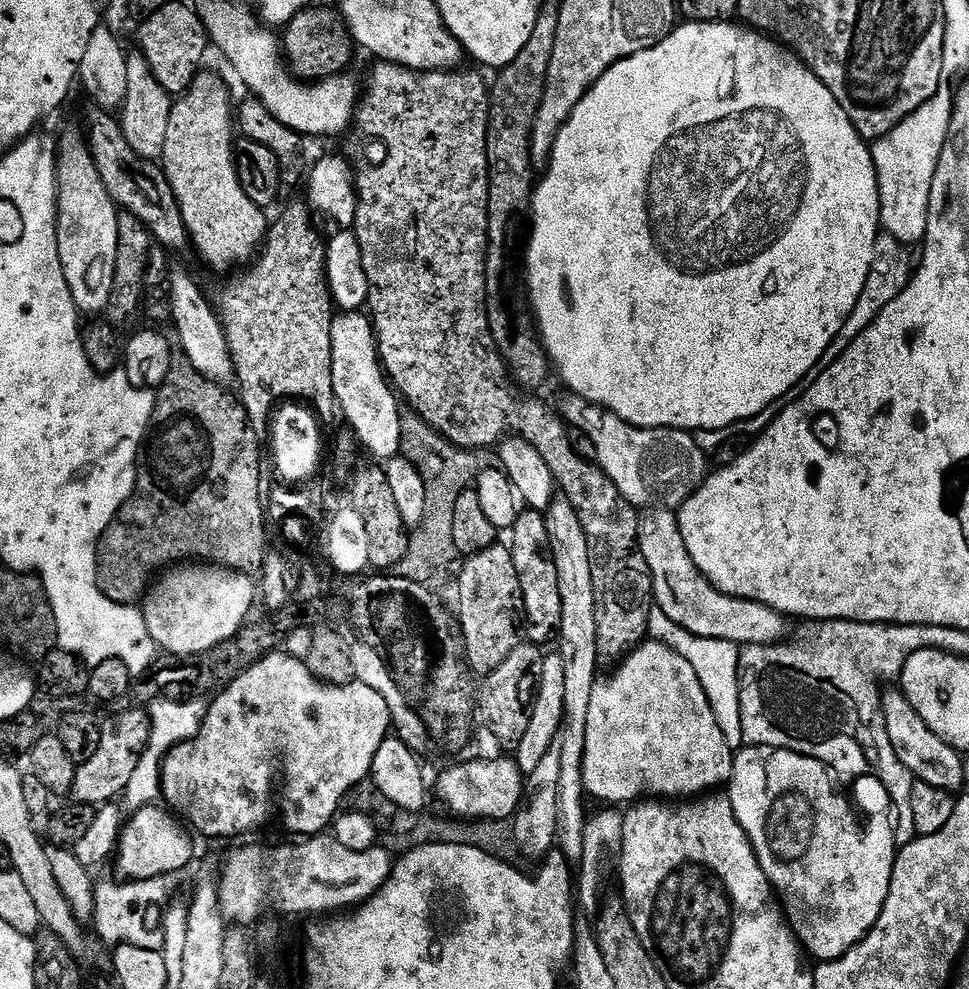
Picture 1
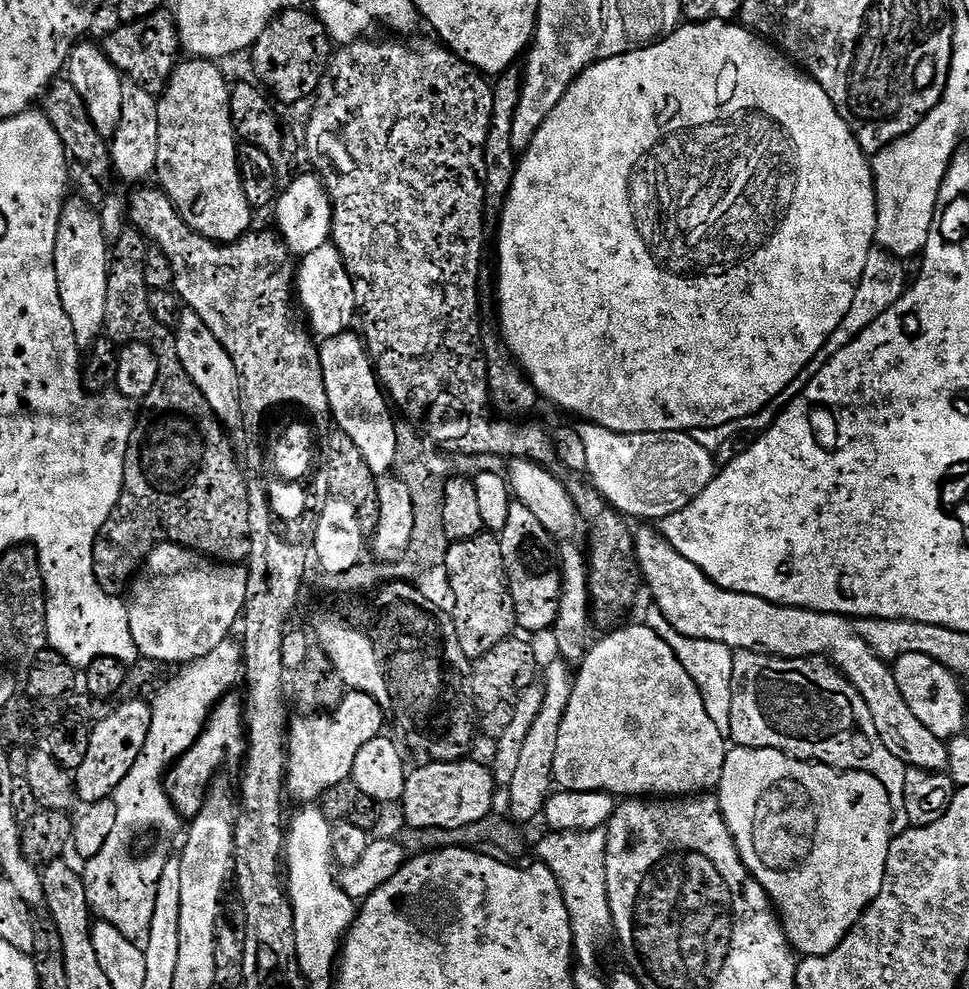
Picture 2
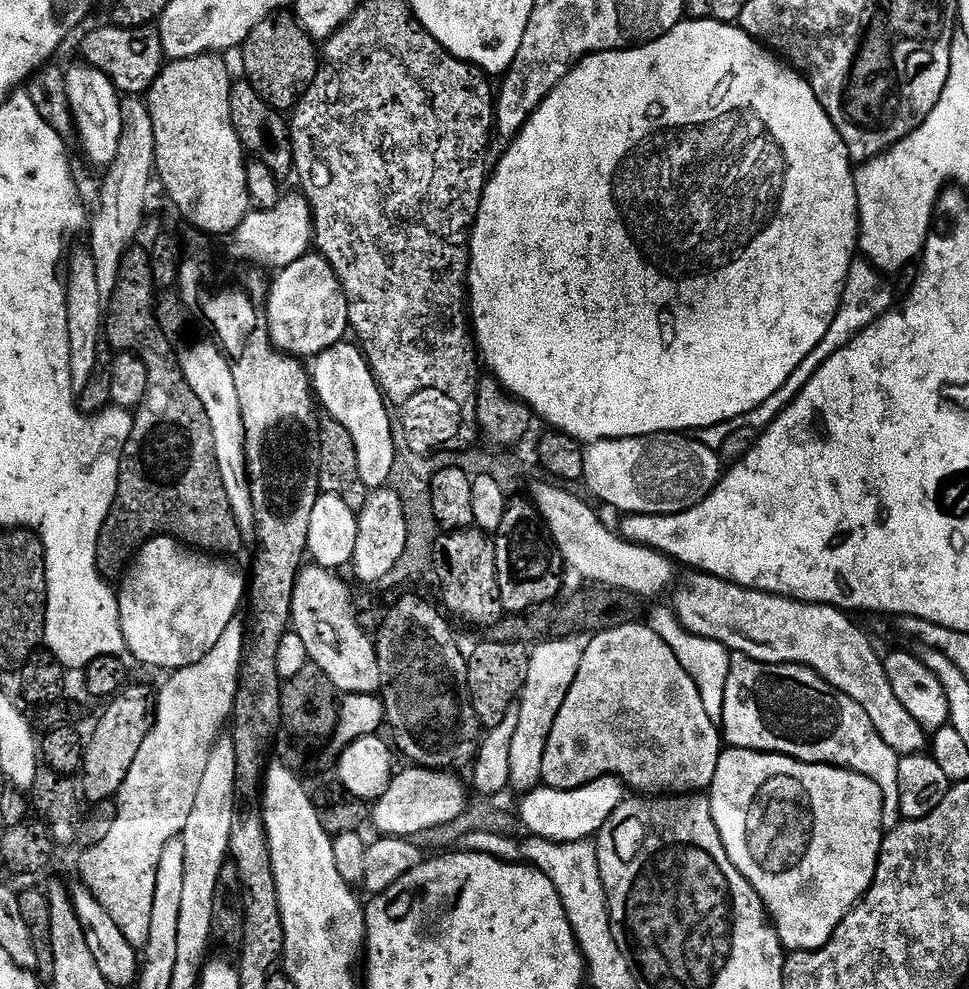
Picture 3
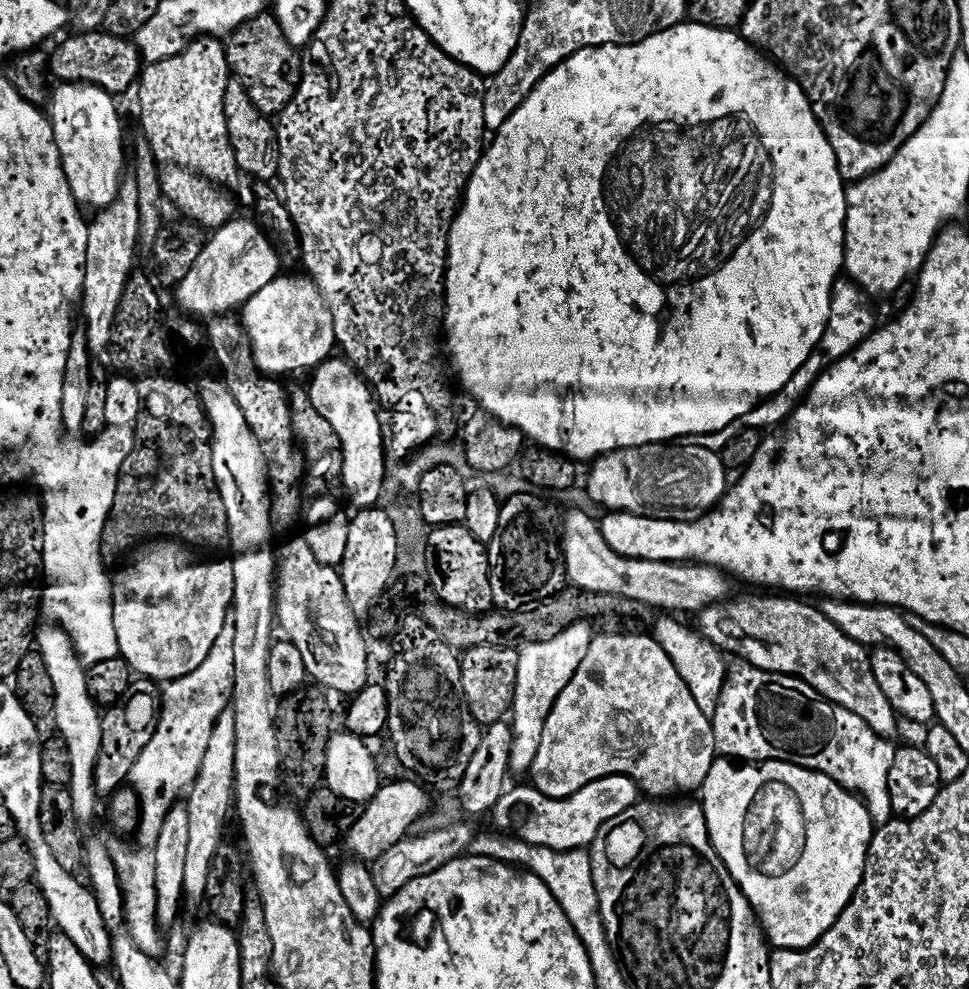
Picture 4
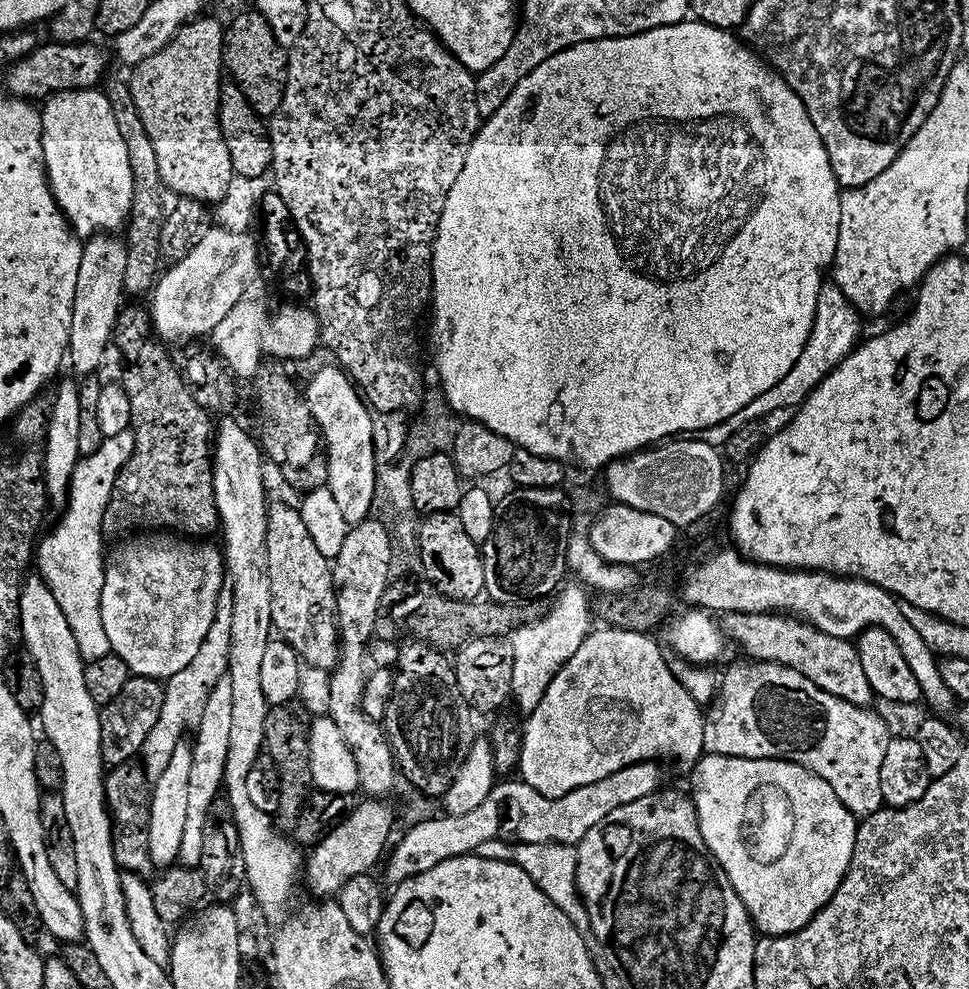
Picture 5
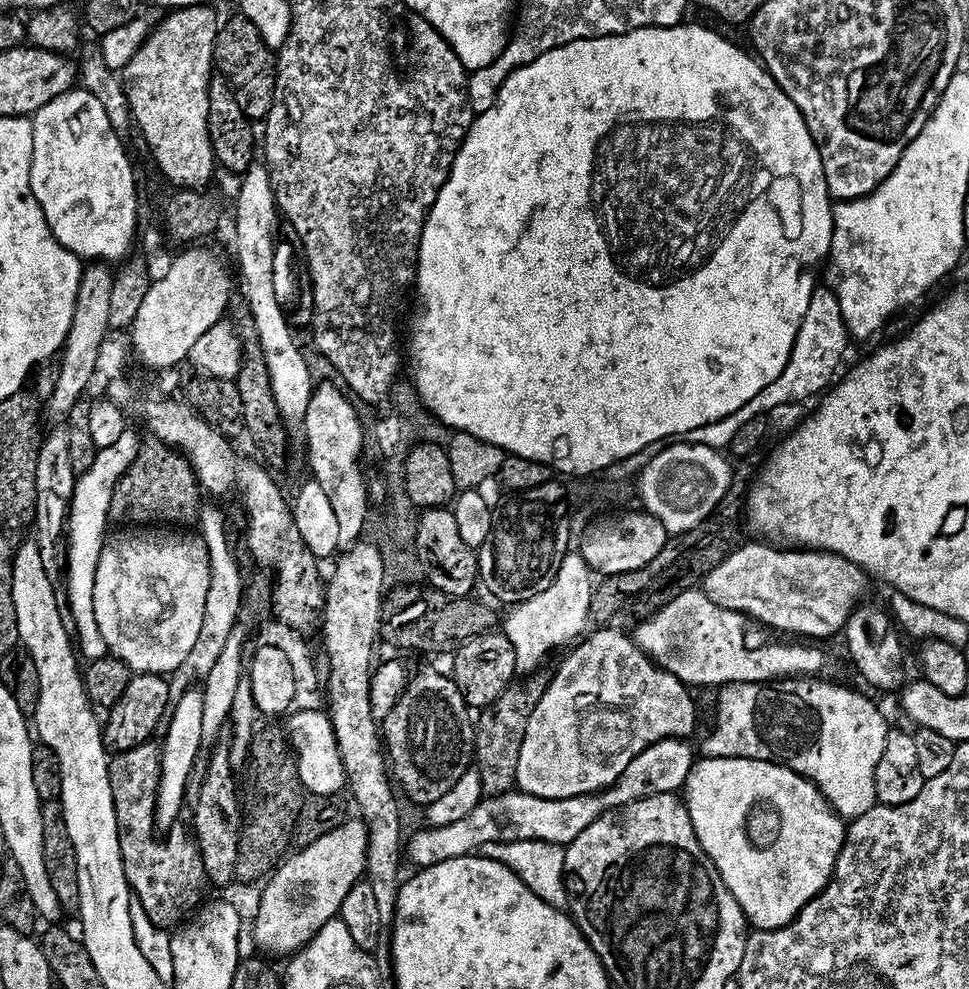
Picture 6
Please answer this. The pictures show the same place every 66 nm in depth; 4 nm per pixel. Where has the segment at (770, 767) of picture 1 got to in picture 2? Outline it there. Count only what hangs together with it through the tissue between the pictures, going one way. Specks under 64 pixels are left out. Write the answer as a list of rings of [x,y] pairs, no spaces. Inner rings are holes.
[[[732,746],[728,749],[726,766],[722,770],[718,799],[722,814],[726,818],[726,826],[738,846],[738,854],[753,878],[760,883],[766,890],[766,894],[772,899],[772,907],[779,915],[784,932],[788,935],[789,944],[801,957],[825,956],[833,952],[846,938],[848,931],[860,921],[865,910],[871,906],[874,898],[878,898],[878,894],[882,890],[888,851],[893,842],[888,836],[888,799],[890,796],[883,790],[878,790],[874,779],[869,775],[836,776],[836,772],[828,772],[828,768],[808,768],[808,763],[792,764],[792,760],[787,760],[786,754],[782,754],[778,749]]]

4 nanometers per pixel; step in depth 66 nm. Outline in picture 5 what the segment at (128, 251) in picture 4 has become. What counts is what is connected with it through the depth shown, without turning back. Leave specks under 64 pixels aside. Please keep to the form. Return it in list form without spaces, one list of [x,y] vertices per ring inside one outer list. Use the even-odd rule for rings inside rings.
[[[101,234],[91,237],[84,244],[82,266],[78,266],[78,290],[74,294],[74,314],[70,326],[67,359],[80,378],[97,375],[100,363],[113,343],[116,323],[126,304],[125,273],[127,246],[116,234]],[[80,375],[80,376],[79,376]]]

